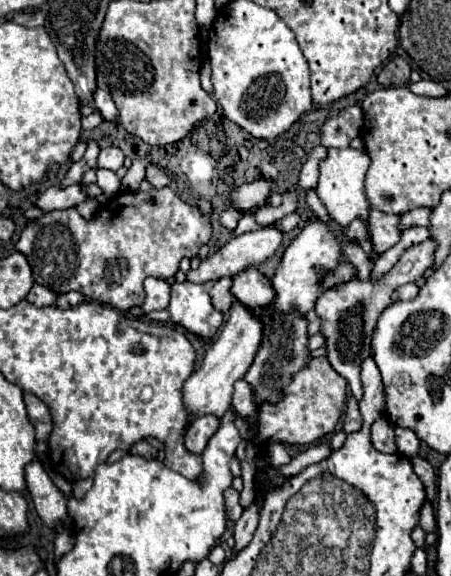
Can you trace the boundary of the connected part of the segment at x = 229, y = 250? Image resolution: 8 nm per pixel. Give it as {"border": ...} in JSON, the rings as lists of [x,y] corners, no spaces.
{"border":[[[273,226],[263,228],[263,230],[255,230],[255,232],[247,232],[247,234],[241,234],[241,236],[235,236],[221,250],[217,250],[209,258],[201,260],[201,264],[199,264],[197,270],[189,270],[187,272],[187,280],[195,282],[195,284],[203,284],[203,282],[209,282],[209,280],[219,280],[223,276],[235,276],[241,270],[245,270],[247,266],[261,264],[267,258],[271,258],[275,254],[275,250],[279,248],[281,240],[283,240],[283,234],[277,228],[273,228]]]}

